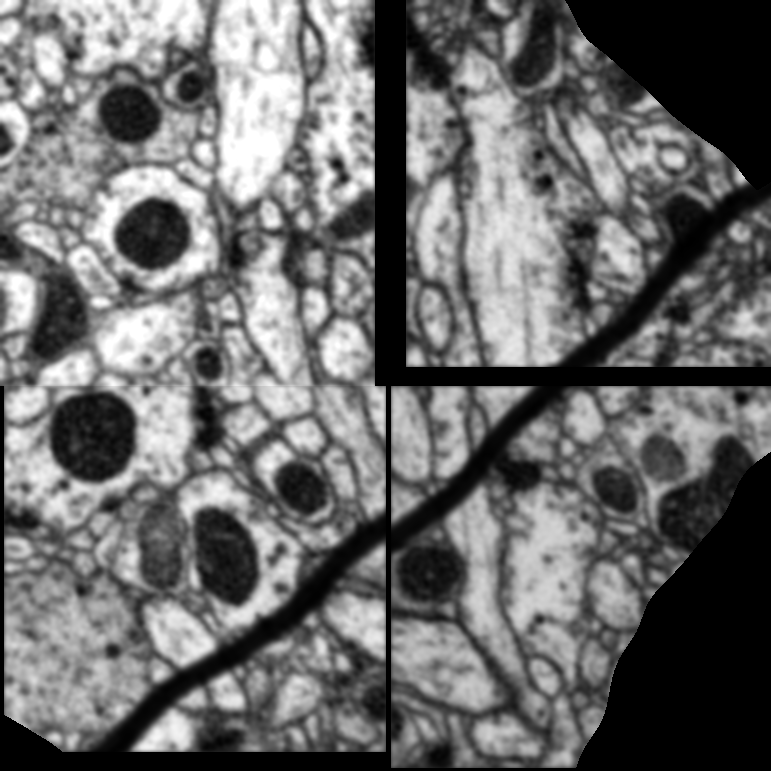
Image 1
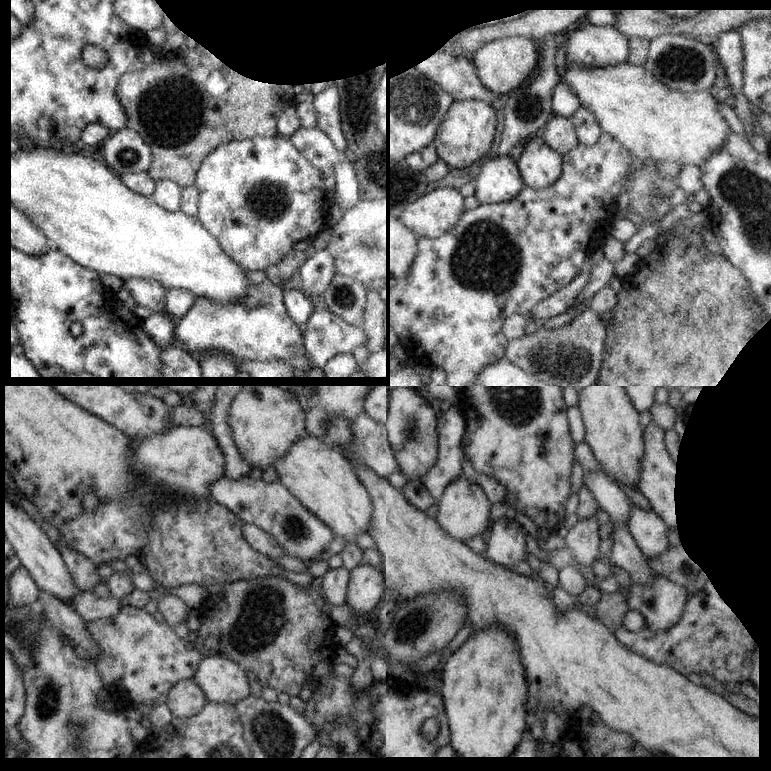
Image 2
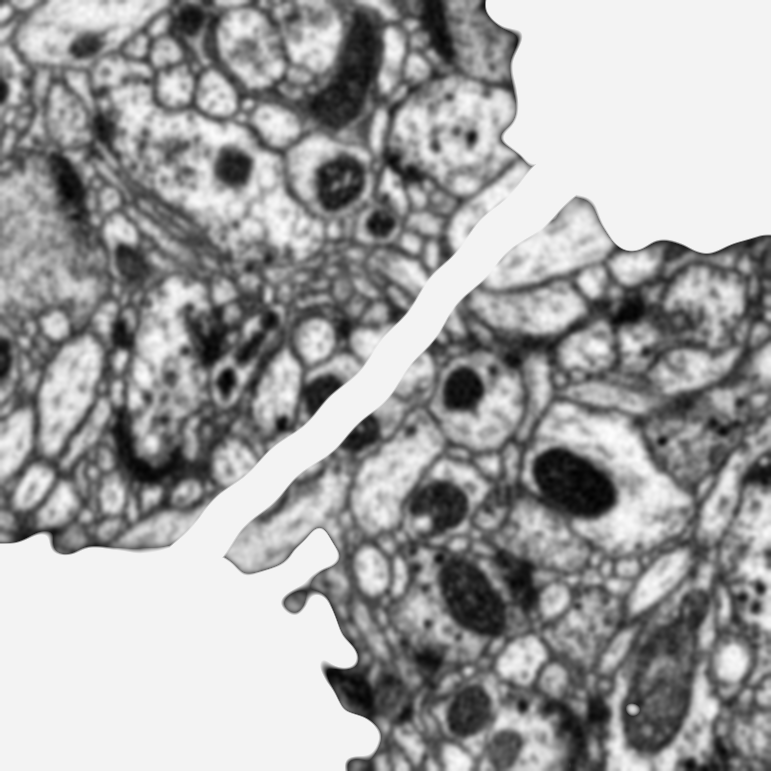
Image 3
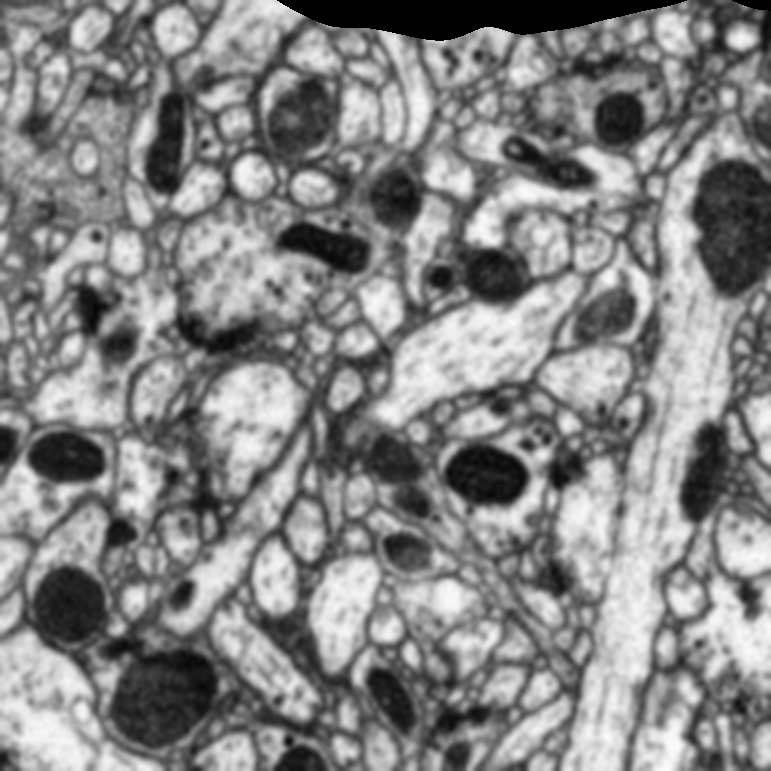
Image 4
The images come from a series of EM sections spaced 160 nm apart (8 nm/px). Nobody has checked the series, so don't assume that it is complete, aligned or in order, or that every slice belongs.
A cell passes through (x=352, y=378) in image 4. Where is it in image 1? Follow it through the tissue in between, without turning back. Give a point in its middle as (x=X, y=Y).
(x=307, y=435)

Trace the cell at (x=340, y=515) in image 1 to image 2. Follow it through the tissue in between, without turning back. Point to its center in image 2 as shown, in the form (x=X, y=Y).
(x=449, y=425)

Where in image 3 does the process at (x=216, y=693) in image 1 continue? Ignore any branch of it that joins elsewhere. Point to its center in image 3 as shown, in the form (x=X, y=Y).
(x=34, y=489)

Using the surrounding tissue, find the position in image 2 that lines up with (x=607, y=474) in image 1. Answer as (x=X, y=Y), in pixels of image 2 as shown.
(x=263, y=727)

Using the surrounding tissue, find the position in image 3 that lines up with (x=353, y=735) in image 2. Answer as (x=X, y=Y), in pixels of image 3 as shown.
(x=390, y=719)

